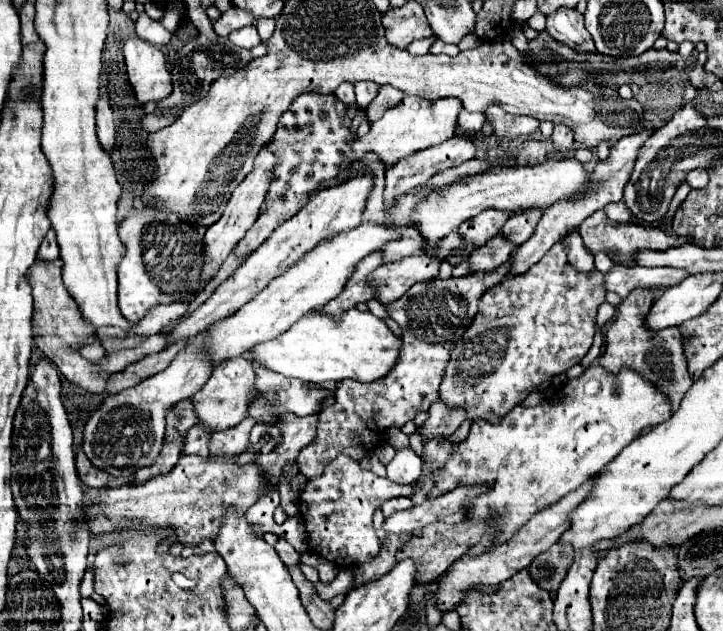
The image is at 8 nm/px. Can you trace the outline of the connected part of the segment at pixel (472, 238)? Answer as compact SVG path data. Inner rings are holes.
M483 210L483 214L477 214L473 220L463 222L463 226L459 226L459 234L465 238L467 244L465 256L469 256L471 250L483 246L495 234L499 234L507 218L509 214L503 210Z

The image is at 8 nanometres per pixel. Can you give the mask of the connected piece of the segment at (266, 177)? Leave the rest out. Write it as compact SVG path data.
M263 148L259 152L259 156L255 158L255 170L233 190L227 206L225 206L225 212L221 214L221 218L211 224L205 232L205 244L207 244L207 256L205 256L205 266L203 266L203 272L201 272L201 278L207 282L211 280L211 276L219 270L219 264L229 256L231 248L245 236L245 232L253 226L253 222L257 220L259 216L259 208L263 204L263 198L267 194L267 188L269 188L269 182L271 182L271 176L273 176L273 166L275 166L275 158L273 154Z

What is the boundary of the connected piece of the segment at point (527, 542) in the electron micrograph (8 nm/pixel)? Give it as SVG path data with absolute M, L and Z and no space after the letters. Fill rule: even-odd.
M591 476L587 482L583 482L577 490L569 492L565 498L561 498L559 502L555 502L553 506L547 506L545 510L541 510L539 514L535 514L519 532L515 532L515 536L503 544L495 544L495 546L489 546L485 552L477 554L477 556L471 556L471 554L465 554L463 558L459 558L459 562L455 562L451 566L451 570L447 570L447 574L441 578L441 586L439 586L439 592L435 594L435 602L437 602L437 608L441 612L447 612L447 610L453 610L465 590L469 590L471 584L501 584L505 582L507 578L511 578L515 572L527 568L531 564L531 560L545 552L551 544L555 544L563 532L571 526L571 520L569 516L573 514L573 510L587 498L587 494L591 492L593 488L593 482L597 482L597 476Z

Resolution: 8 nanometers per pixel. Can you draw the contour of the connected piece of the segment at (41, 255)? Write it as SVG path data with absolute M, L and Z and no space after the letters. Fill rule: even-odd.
M51 228L47 233L47 236L43 238L41 246L39 246L39 252L37 252L37 258L41 262L55 262L59 258L59 247L56 241L55 231Z

